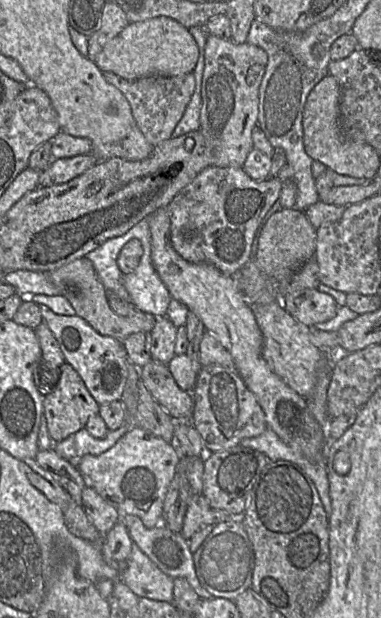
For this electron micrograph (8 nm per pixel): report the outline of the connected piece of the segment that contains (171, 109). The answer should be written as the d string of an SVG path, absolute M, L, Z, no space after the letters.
M104 71L104 79L121 91L130 104L132 115L146 140L152 145L168 140L193 95L195 78L192 72L173 76L146 76L135 80L126 80L118 75Z

